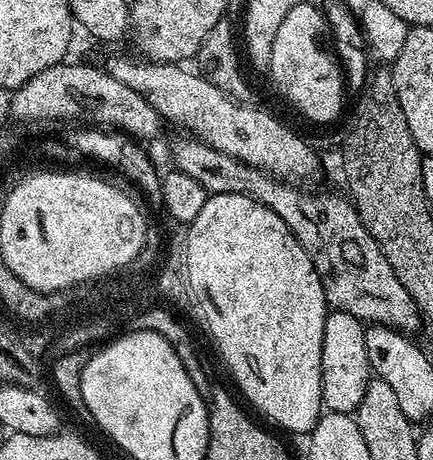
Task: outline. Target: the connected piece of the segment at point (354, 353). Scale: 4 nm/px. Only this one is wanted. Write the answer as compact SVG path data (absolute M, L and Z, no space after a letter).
M329 310L326 329L322 337L322 401L324 411L352 415L358 409L362 397L366 397L366 385L373 378L372 366L366 357L365 324L350 313Z

